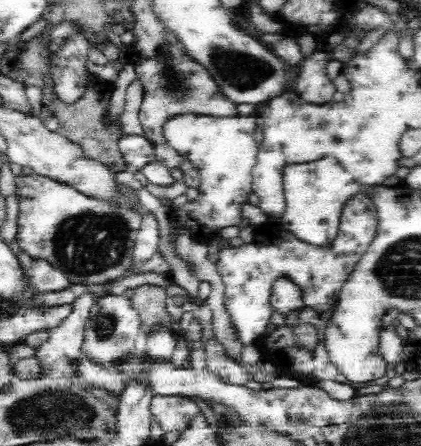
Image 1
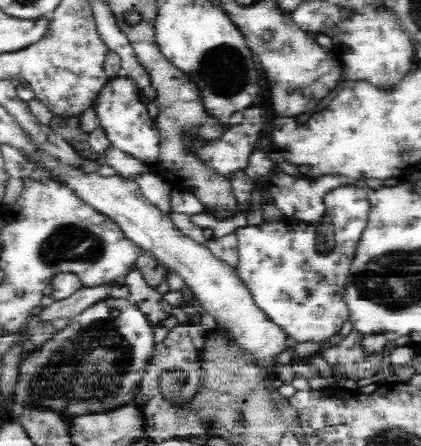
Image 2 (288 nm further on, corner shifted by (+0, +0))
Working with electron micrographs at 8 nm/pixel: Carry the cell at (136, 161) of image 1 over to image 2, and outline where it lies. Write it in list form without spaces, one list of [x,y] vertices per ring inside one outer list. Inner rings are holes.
[[[118,74],[116,78],[110,78],[108,84],[102,88],[102,94],[94,102],[96,116],[102,124],[102,132],[110,140],[110,146],[156,166],[158,156],[160,156],[160,136],[156,128],[156,120],[150,118],[148,108],[140,102],[142,90],[136,86],[134,80],[130,80],[126,74]]]

